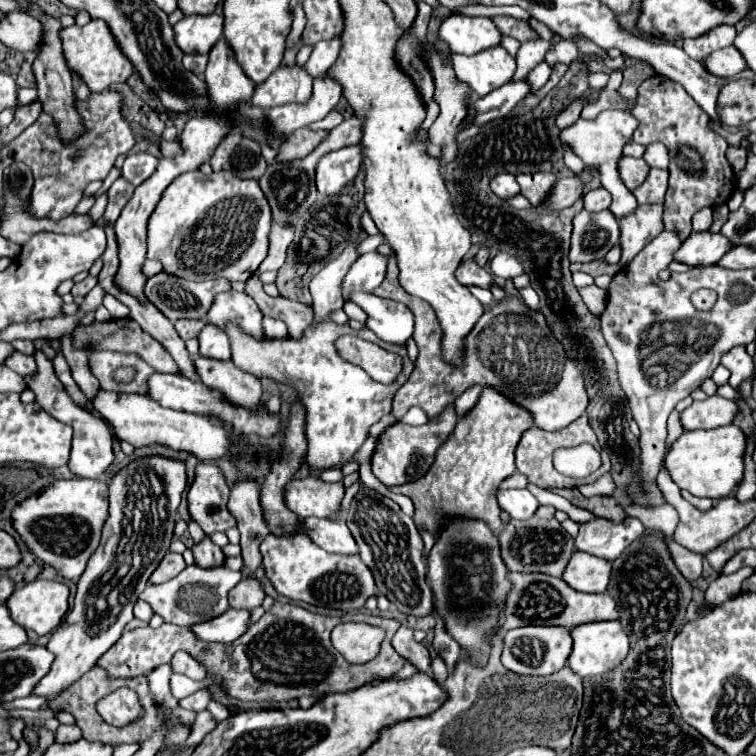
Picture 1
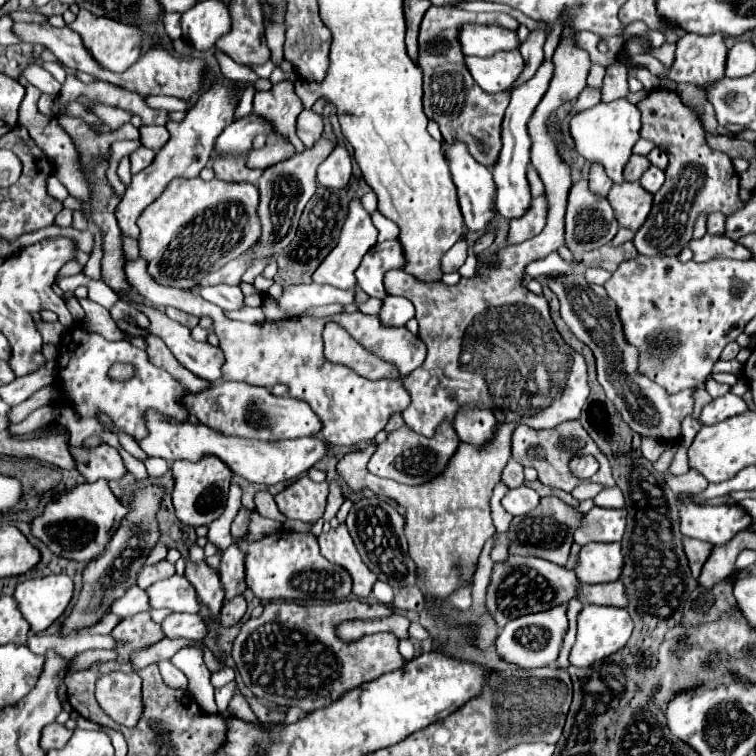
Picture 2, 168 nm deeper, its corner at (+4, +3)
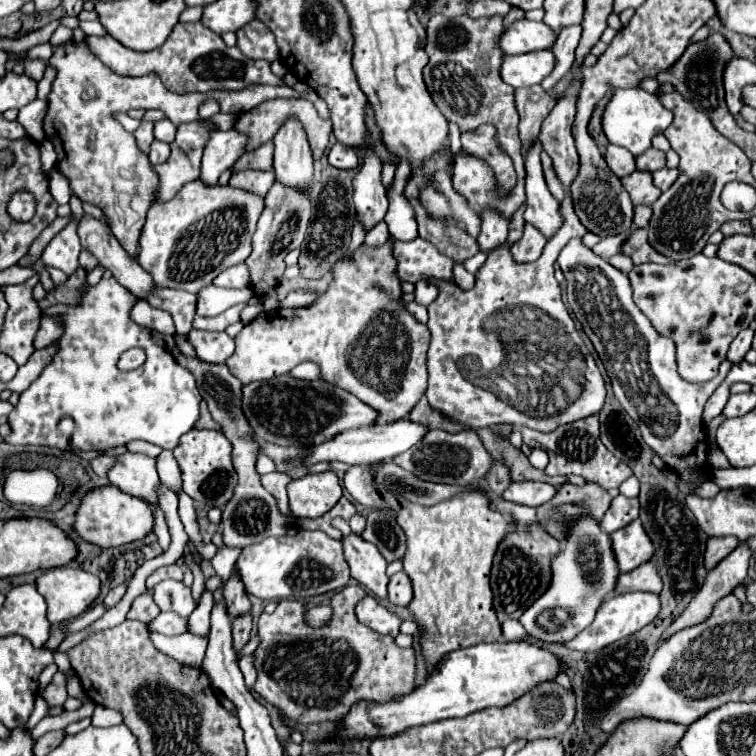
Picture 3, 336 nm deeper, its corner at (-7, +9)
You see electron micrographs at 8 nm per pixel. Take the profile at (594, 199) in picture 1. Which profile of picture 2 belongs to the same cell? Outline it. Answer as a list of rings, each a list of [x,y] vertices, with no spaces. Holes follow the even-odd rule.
[[[593,165],[591,173],[589,173],[589,189],[593,189],[593,193],[597,193],[599,197],[607,197],[607,193],[609,193],[611,187],[613,187],[613,183],[605,175],[605,171],[601,169],[601,165]]]

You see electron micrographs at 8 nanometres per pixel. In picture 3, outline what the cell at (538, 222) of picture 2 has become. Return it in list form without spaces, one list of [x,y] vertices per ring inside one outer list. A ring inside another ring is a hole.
[[[528,223],[526,229],[524,229],[524,237],[522,237],[518,243],[510,245],[512,259],[514,259],[516,263],[536,261],[536,259],[542,255],[544,243],[546,243],[546,237],[544,237],[536,227],[532,227],[532,225]]]

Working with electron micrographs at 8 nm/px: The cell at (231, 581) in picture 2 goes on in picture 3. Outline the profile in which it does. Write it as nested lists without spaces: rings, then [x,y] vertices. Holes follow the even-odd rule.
[[[232,573],[232,577],[224,585],[224,605],[230,619],[236,619],[250,611],[250,601],[248,601],[248,595],[244,593],[244,585],[238,573]]]

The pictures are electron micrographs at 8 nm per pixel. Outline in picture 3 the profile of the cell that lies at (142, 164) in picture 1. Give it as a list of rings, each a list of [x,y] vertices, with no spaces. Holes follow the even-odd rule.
[[[152,141],[152,145],[150,145],[150,153],[148,153],[148,157],[150,157],[150,163],[152,165],[160,165],[160,163],[164,163],[168,157],[170,157],[170,145],[166,145],[166,143],[160,143],[160,141]]]

